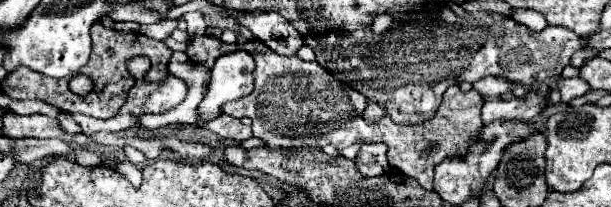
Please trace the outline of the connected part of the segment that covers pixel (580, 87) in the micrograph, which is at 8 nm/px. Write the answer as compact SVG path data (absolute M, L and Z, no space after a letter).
M560 78L558 80L558 90L562 94L562 102L570 104L574 98L584 96L592 88L590 88L590 84L584 78Z

